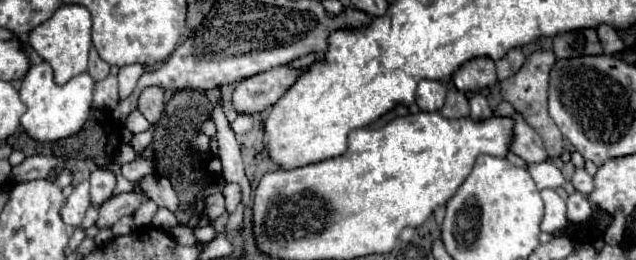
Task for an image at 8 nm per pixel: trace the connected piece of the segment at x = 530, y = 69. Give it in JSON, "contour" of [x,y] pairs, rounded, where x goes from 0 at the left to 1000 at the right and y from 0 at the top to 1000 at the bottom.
{"contour":[[[843,196],[833,212],[833,235],[827,235],[808,296],[789,312],[786,327],[789,327],[792,388],[799,388],[824,450],[824,465],[849,519],[862,596],[881,604],[887,588],[887,573],[893,565],[893,542],[890,542],[890,527],[884,527],[884,504],[871,481],[868,450],[862,442],[862,281],[865,281],[871,235],[874,235],[874,219],[868,196]]]}

